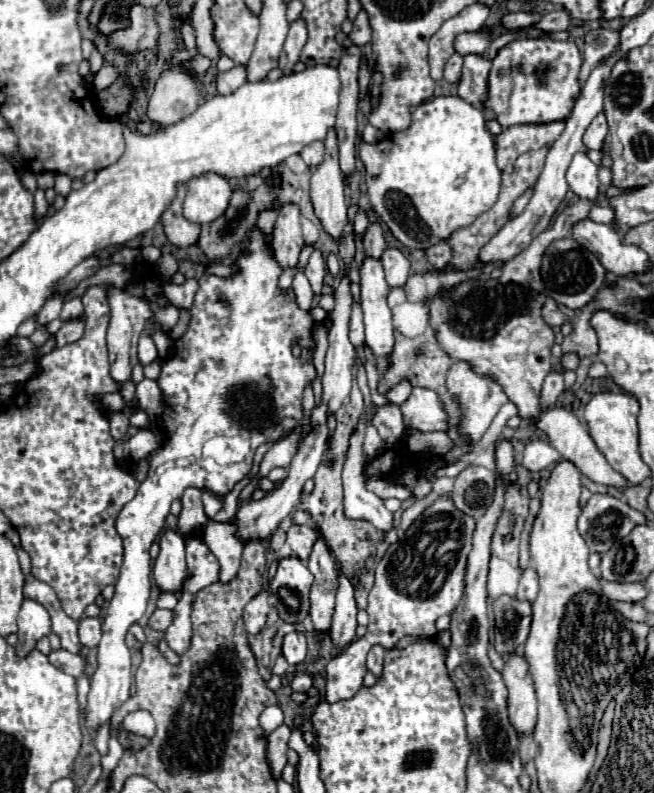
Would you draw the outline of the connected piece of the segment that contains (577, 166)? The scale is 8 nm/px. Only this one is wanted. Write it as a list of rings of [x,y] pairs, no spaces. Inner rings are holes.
[[[577,152],[573,156],[573,162],[567,170],[567,184],[579,198],[589,200],[589,202],[597,200],[599,196],[597,166],[583,152]]]

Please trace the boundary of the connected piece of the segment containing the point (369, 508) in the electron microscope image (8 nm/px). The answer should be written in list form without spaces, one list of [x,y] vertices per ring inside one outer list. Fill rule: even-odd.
[[[367,412],[361,416],[359,420],[359,428],[357,432],[351,436],[351,446],[349,446],[349,454],[343,466],[343,488],[345,488],[345,516],[349,516],[351,520],[367,520],[371,522],[375,528],[379,530],[389,530],[393,528],[393,514],[385,508],[383,500],[379,496],[375,496],[373,492],[369,492],[365,488],[365,476],[363,472],[363,462],[365,462],[365,454],[363,454],[363,438],[365,438],[365,418]]]

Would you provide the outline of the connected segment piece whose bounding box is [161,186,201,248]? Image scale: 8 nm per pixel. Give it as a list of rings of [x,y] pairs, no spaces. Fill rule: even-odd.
[[[179,186],[175,200],[171,202],[171,206],[161,216],[161,224],[165,228],[169,242],[175,244],[175,246],[181,246],[181,248],[193,246],[199,240],[199,232],[201,232],[199,224],[193,224],[189,220],[185,220],[185,216],[183,216],[185,192],[187,192],[187,188]]]

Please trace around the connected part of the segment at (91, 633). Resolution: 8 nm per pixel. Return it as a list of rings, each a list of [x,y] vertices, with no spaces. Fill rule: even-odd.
[[[99,618],[79,620],[79,638],[85,648],[97,648],[101,640],[101,620]]]

